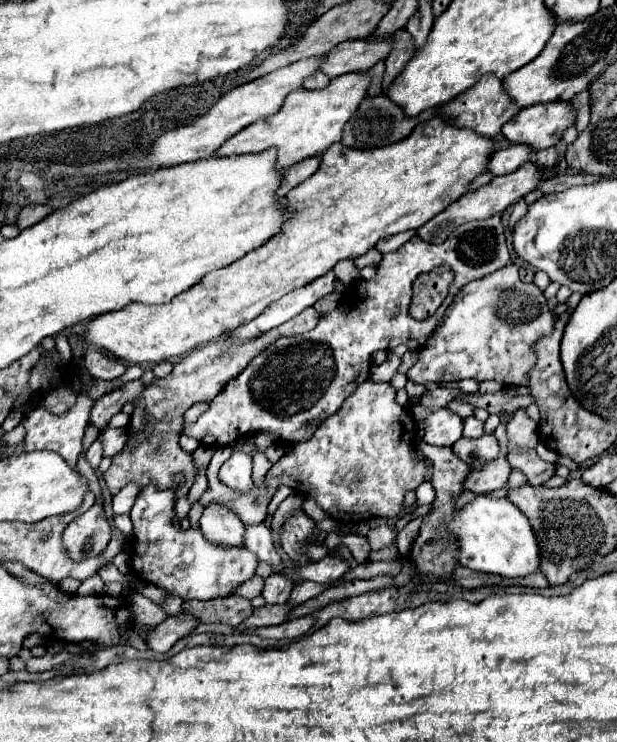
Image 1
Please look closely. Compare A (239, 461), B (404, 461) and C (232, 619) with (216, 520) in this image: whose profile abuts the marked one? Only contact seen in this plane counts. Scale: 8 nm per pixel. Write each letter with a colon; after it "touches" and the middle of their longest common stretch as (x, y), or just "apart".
A: apart
B: touches (229, 510)
C: apart

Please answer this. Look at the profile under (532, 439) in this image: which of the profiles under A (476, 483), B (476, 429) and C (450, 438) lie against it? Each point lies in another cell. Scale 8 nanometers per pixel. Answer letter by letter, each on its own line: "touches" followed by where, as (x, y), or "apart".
A: touches (506, 432)
B: apart
C: apart

